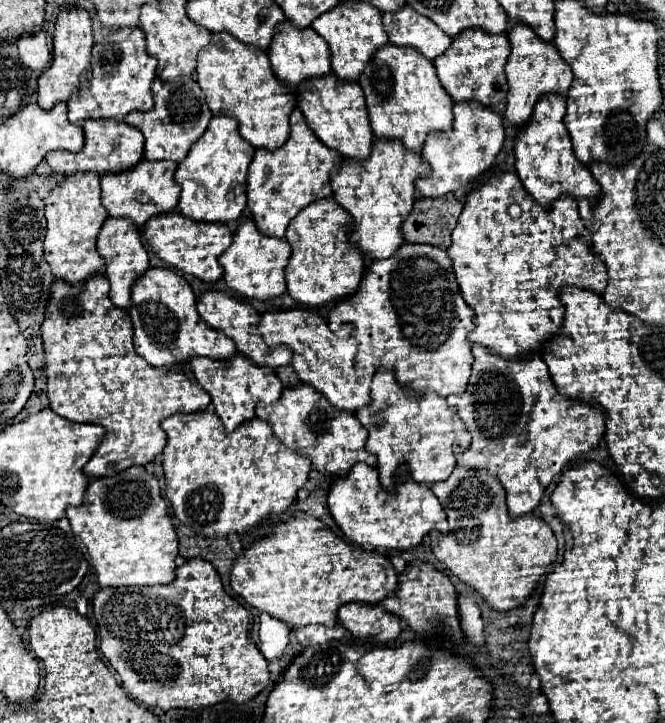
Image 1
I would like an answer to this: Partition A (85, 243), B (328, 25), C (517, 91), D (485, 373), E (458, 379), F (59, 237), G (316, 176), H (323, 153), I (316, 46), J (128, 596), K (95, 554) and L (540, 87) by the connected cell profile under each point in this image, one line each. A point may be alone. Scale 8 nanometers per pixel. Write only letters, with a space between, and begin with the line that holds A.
A F
B
C L
D
E
G H
I
J
K

